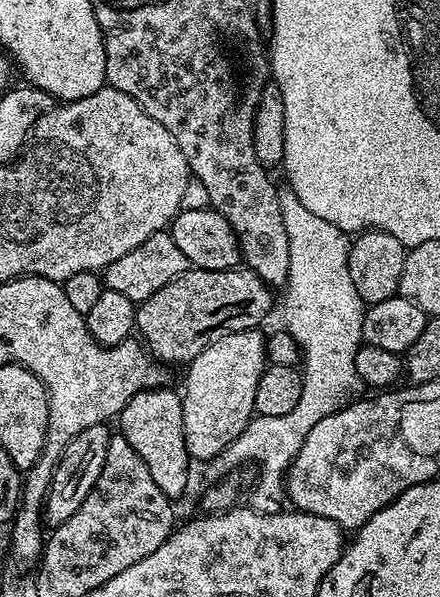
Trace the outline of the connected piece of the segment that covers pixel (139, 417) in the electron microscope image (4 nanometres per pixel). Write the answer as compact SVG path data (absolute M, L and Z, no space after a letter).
M160 387L158 389L144 389L142 393L135 393L133 399L127 401L127 406L120 411L117 418L119 424L118 432L125 439L141 459L145 459L145 467L149 467L149 475L153 475L153 483L165 491L165 495L172 499L178 499L187 489L187 468L193 465L193 458L187 451L187 440L183 429L183 398L178 392L175 393L171 387Z

